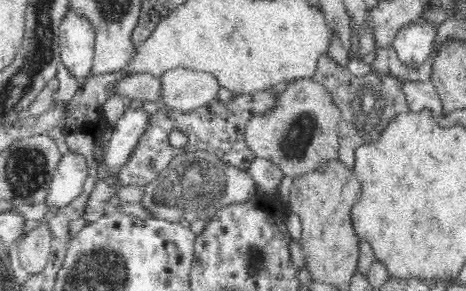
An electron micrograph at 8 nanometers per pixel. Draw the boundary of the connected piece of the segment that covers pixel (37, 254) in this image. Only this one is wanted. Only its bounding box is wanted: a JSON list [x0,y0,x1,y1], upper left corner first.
[17,220,53,275]

